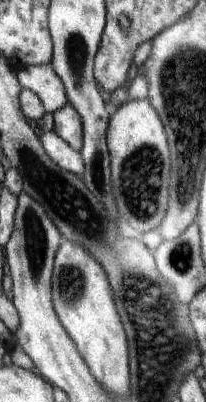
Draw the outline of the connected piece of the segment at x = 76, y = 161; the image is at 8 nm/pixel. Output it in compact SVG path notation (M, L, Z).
M54 129L44 131L41 136L41 143L45 151L56 164L68 172L78 175L84 172L84 162L81 152L72 148L61 136L58 136Z

